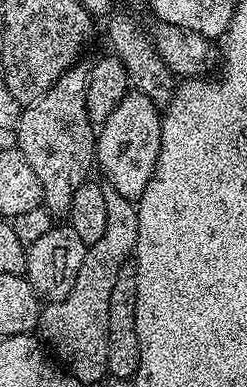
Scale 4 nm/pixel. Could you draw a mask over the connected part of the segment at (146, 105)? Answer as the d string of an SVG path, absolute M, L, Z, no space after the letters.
M130 88L123 99L107 115L105 122L95 133L95 161L105 172L108 186L128 201L136 202L147 191L161 150L162 110L147 95L135 88Z

